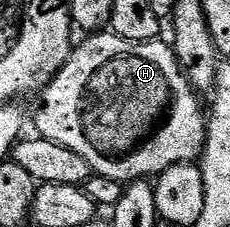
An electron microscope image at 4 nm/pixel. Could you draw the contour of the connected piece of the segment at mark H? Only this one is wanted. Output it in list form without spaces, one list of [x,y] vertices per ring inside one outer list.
[[[92,32],[87,35],[84,43],[77,45],[72,51],[61,70],[56,73],[55,78],[44,87],[40,102],[40,111],[36,114],[35,133],[41,138],[50,140],[54,144],[62,144],[70,148],[70,152],[78,152],[86,164],[90,164],[93,174],[110,176],[114,180],[129,184],[136,179],[151,179],[153,176],[159,176],[172,166],[180,166],[183,162],[195,163],[203,155],[204,144],[208,140],[208,127],[206,125],[206,110],[200,107],[197,91],[193,90],[188,82],[188,77],[180,67],[180,62],[176,58],[176,51],[171,45],[168,46],[164,40],[154,42],[131,42],[122,40],[122,36],[111,32]]]

